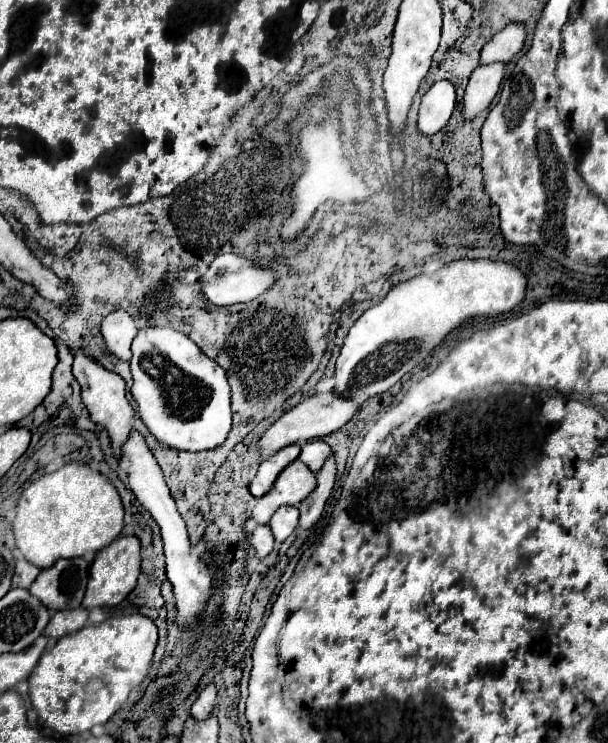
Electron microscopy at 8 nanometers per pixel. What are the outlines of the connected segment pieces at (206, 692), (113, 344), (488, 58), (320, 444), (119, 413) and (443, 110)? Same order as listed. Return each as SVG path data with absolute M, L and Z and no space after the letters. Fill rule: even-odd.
M211 683L211 685L207 685L207 687L203 689L203 693L201 693L201 695L197 697L197 701L193 703L191 715L193 715L195 719L199 719L199 721L205 721L205 719L209 719L209 715L213 713L215 703L217 703L217 689L215 689L215 685Z
M117 309L109 313L101 323L101 335L113 355L123 361L131 359L131 341L137 335L137 327L127 311Z
M509 23L503 31L499 31L481 51L479 65L489 63L507 63L515 53L521 51L525 41L525 29L521 23Z
M313 439L313 441L309 441L309 443L303 445L299 459L301 459L311 471L319 471L319 469L323 467L325 459L329 457L329 453L331 453L331 447L329 447L325 441Z
M83 351L75 353L75 363L73 363L73 375L81 385L81 397L85 407L91 413L91 419L99 425L103 425L111 437L111 447L115 457L121 455L121 449L125 445L125 441L129 439L129 435L133 431L137 431L137 413L131 407L129 399L125 397L125 381L117 375L107 371L103 365L99 365L95 359L87 357Z
M437 81L421 99L419 107L419 131L423 135L435 135L439 133L455 105L455 87L449 81Z

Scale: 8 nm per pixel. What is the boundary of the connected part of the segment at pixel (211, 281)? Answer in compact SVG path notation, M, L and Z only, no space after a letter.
M227 253L217 257L209 271L203 275L203 293L205 297L215 303L215 305L235 305L235 303L249 303L255 297L259 297L261 293L265 293L267 289L271 289L271 285L277 281L275 273L263 267L257 267L253 261L249 261L243 255L237 253Z

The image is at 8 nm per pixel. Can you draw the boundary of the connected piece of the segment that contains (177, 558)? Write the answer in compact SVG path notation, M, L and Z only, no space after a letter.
M133 433L133 437L127 441L125 445L125 453L119 459L123 463L123 467L129 473L129 487L135 493L135 497L139 499L139 503L153 515L153 519L157 521L157 525L161 527L161 537L163 537L163 545L165 545L165 557L167 557L167 577L173 585L173 593L175 593L175 601L177 601L177 615L179 615L179 627L181 629L191 629L199 615L205 611L209 595L211 595L211 573L207 569L207 565L201 561L201 557L197 557L195 553L191 553L191 541L185 529L185 521L181 519L177 505L169 493L169 487L165 485L161 467L157 465L153 453L149 451L145 439L141 433Z

